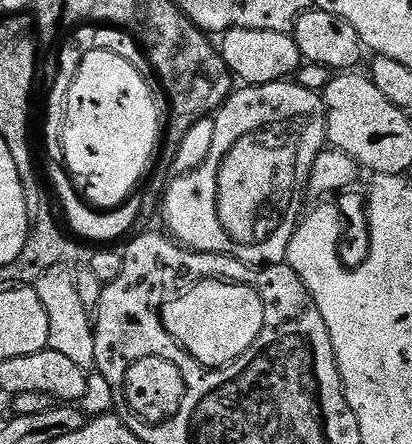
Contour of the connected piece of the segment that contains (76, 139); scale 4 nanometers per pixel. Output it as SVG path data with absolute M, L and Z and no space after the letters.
M90 50L85 56L85 60L81 60L81 68L77 68L77 76L73 76L73 84L67 93L67 104L63 112L61 141L63 143L63 162L65 163L65 169L67 173L71 175L76 187L85 195L88 203L98 204L103 208L122 206L128 198L136 193L135 185L137 185L139 181L141 181L140 183L144 181L145 175L148 173L149 167L152 165L153 159L157 154L155 125L159 122L159 106L155 103L155 94L151 91L151 84L148 79L141 76L141 72L137 72L137 68L133 68L133 64L121 60L121 56L113 56L113 52Z

